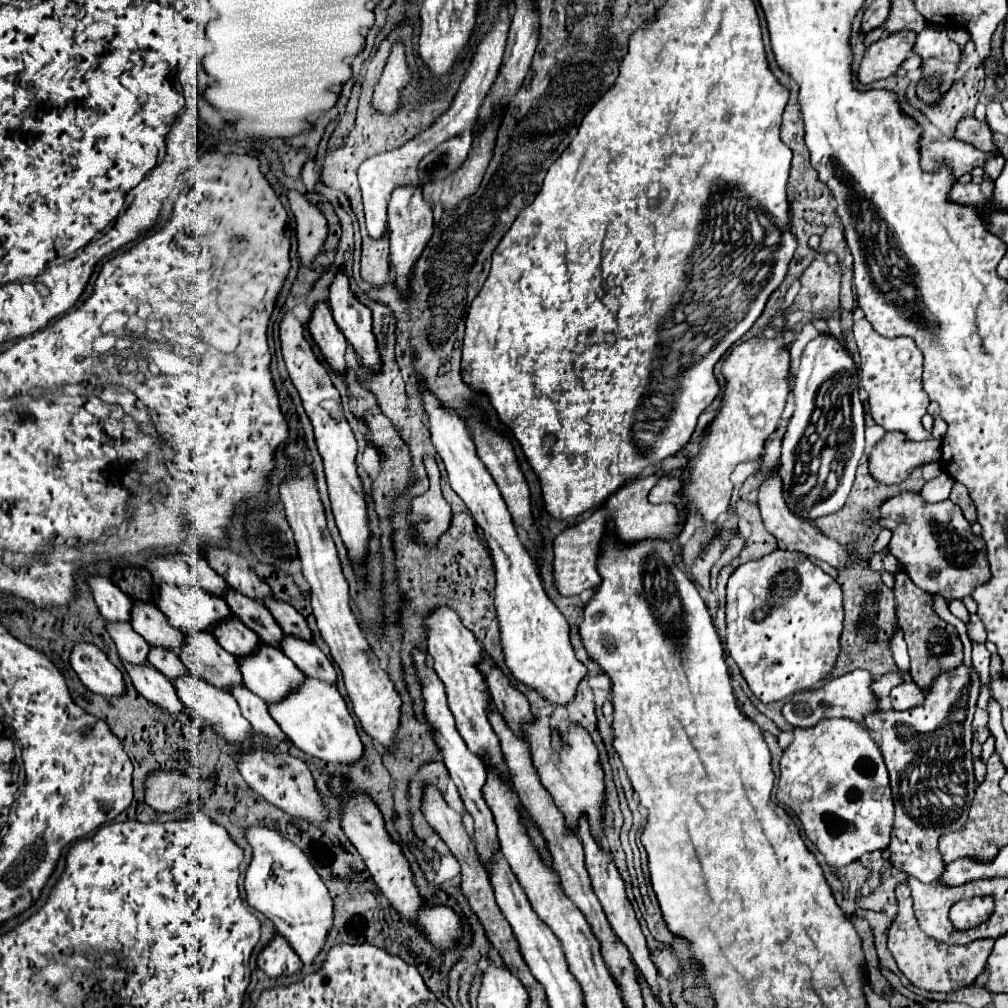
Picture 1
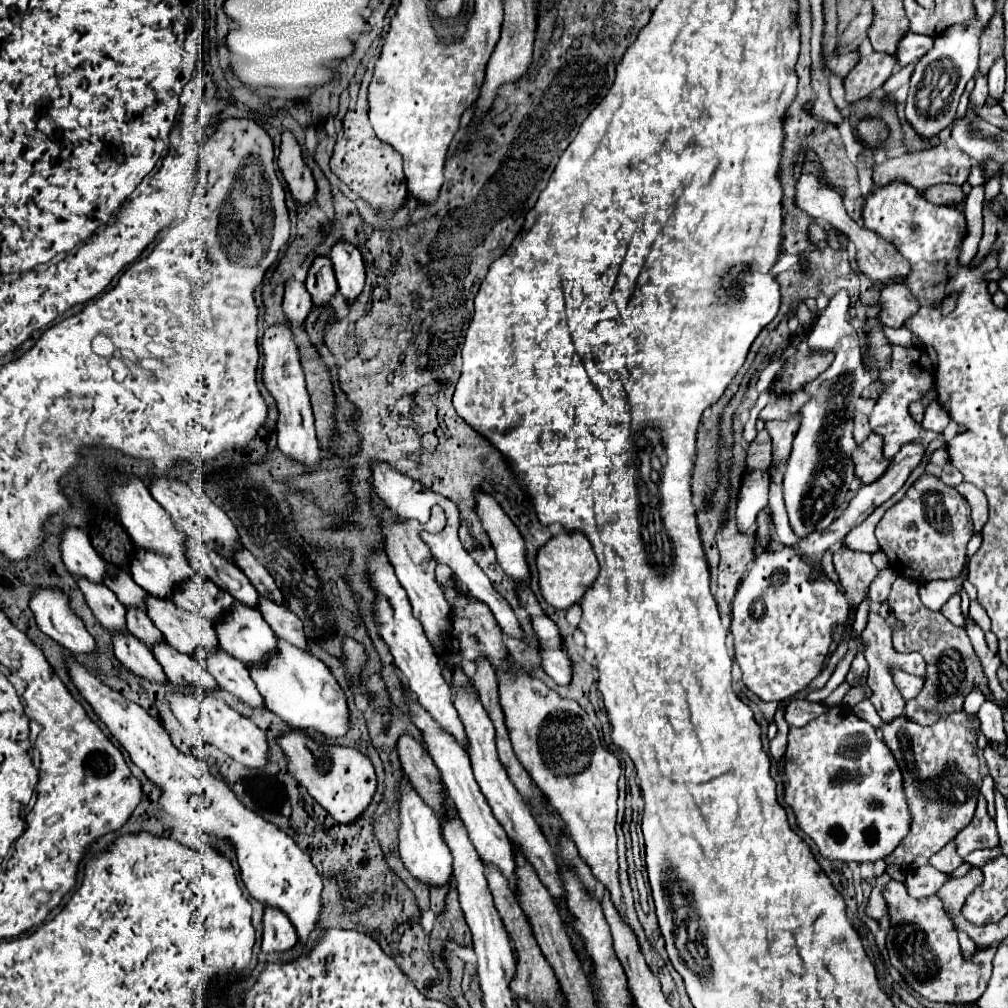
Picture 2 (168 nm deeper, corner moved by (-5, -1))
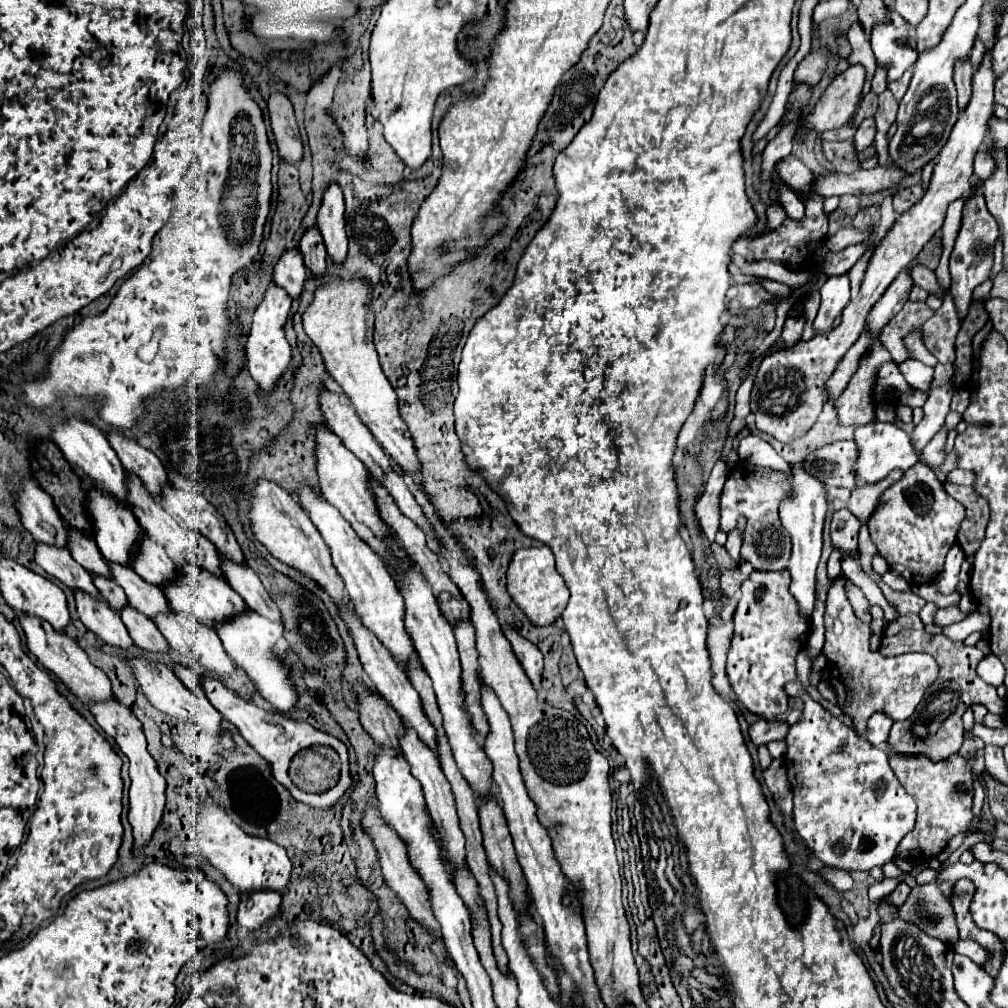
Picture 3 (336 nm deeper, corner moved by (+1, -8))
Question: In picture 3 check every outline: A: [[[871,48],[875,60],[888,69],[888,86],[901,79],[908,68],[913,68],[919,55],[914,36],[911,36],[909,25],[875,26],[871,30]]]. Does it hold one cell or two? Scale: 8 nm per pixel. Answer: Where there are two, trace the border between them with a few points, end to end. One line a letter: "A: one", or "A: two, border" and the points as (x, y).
A: one

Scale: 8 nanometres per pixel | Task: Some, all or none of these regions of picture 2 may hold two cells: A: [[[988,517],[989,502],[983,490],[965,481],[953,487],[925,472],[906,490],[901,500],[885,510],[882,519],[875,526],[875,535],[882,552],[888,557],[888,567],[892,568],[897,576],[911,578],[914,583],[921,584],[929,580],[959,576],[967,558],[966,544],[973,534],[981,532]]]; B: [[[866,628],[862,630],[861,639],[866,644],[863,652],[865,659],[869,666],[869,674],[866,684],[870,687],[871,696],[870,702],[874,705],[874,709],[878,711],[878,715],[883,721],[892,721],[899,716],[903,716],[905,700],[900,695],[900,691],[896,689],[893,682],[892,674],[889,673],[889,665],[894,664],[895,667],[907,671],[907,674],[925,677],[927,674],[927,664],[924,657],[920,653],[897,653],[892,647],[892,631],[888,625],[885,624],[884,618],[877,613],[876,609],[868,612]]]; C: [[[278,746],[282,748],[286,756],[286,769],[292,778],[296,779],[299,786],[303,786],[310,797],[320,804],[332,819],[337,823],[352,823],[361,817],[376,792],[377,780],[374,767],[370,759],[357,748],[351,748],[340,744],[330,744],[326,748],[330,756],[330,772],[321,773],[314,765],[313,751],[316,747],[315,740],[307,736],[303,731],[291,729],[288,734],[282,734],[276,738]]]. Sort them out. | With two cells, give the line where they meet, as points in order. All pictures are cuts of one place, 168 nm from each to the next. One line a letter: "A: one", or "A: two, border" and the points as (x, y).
A: two, border (955, 486), (955, 489), (970, 508), (973, 533)
B: one
C: one

